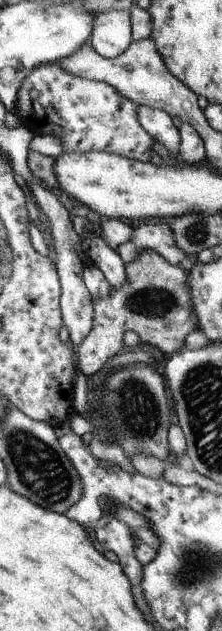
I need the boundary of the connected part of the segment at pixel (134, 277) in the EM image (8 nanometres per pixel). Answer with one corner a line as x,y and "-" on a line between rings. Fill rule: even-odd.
146,251
125,264
124,272
126,284
114,289
93,263
86,261
82,266
81,280
90,294
93,316
88,335
78,344
76,367
86,377
96,374
110,358
119,354
125,332
136,332
139,346
158,357
167,357
183,348
185,337
198,330
186,288
188,270
180,265
171,266
156,256
156,252

